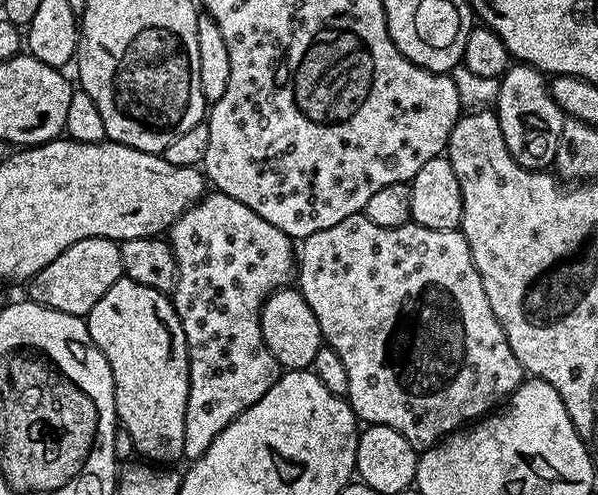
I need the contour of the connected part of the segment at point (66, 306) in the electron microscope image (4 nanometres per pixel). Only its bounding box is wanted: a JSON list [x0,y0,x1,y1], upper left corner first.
[28,237,123,316]

